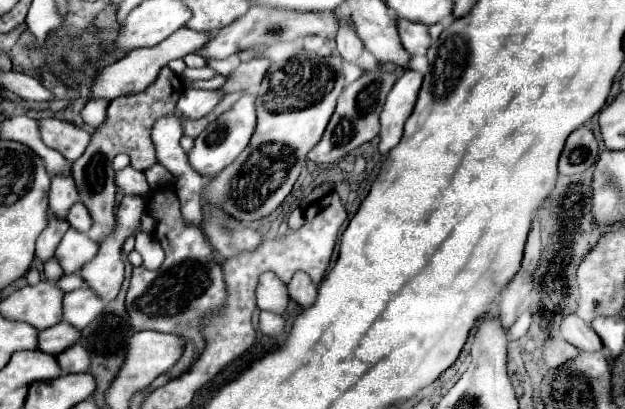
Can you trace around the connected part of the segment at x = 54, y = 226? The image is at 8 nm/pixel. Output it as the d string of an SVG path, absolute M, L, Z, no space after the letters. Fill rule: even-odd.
M49 214L49 224L47 228L41 232L41 236L37 238L37 250L35 250L35 256L41 260L41 262L47 262L53 258L55 254L55 248L59 246L63 234L69 230L69 224L67 222L61 222L57 220L53 214Z

